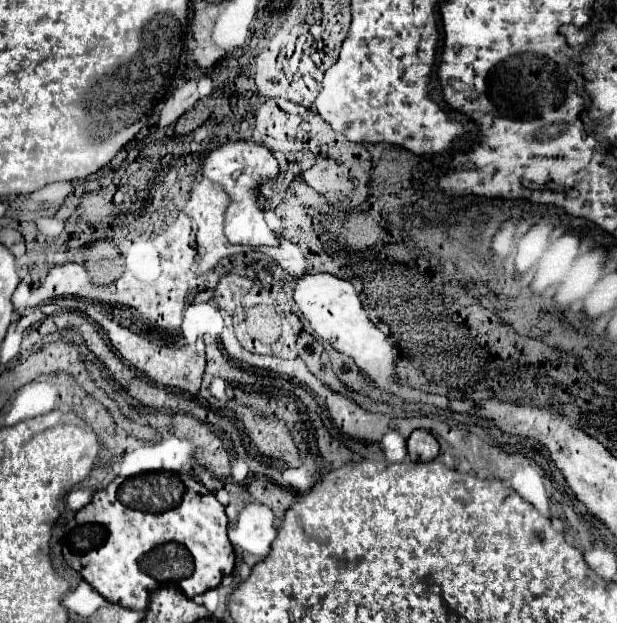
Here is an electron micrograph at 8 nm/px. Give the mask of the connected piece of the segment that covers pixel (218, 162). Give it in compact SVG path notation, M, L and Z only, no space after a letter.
M228 141L216 149L212 149L204 161L204 175L222 185L228 195L232 197L232 203L226 211L226 227L224 233L230 243L236 245L278 245L274 231L266 225L262 211L256 205L256 191L254 187L260 185L266 177L278 175L278 161L274 159L272 151L264 143L254 141Z

